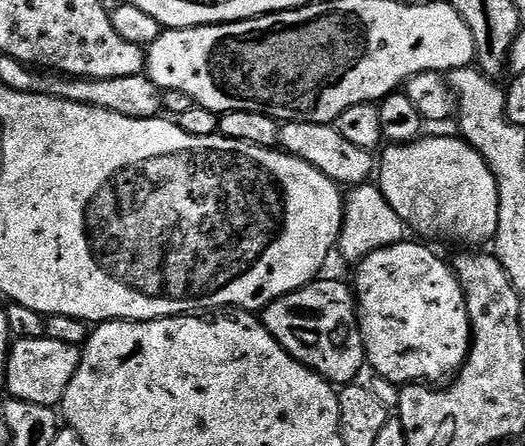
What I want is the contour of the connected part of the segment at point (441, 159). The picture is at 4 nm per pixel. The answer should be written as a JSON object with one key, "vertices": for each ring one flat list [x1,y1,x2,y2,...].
{"vertices":[[424,135,408,144,389,144,387,148,378,157,378,191,394,207,394,215,417,233,417,238,465,241,468,247,480,247,483,241,495,238,500,210,498,183,474,146,456,135]]}

